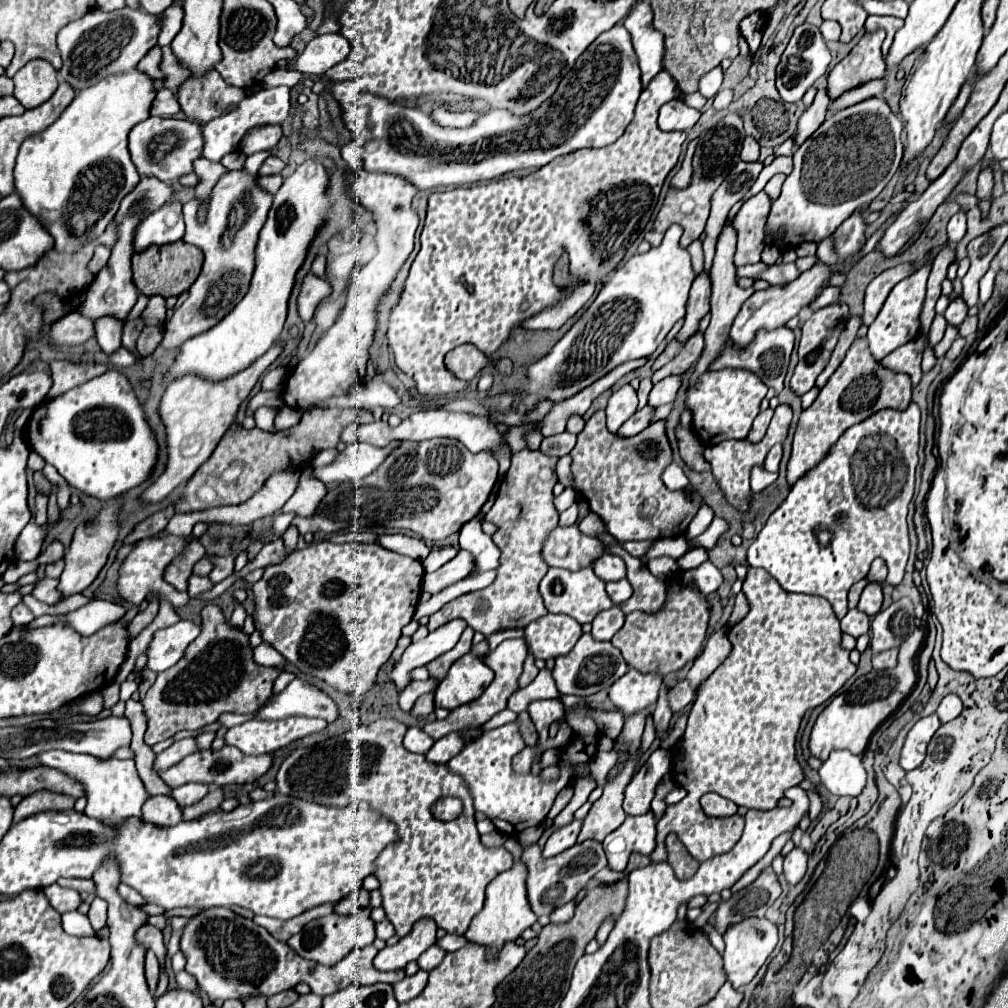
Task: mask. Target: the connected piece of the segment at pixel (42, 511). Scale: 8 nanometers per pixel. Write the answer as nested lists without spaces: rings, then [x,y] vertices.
[[[38,495],[36,497],[36,519],[34,519],[38,525],[46,523],[46,505],[48,505],[48,499],[44,495]]]

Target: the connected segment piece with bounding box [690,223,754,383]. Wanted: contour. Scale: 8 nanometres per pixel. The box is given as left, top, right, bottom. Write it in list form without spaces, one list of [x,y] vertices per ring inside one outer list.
[[[728,223],[724,229],[722,229],[722,235],[718,239],[718,245],[716,245],[716,257],[714,257],[714,265],[712,265],[712,273],[710,273],[710,281],[712,281],[712,297],[710,297],[710,315],[712,315],[712,321],[710,321],[710,327],[704,335],[704,351],[696,363],[696,369],[694,369],[694,375],[690,379],[696,381],[706,369],[708,365],[716,359],[716,355],[722,351],[726,339],[728,339],[728,333],[730,333],[730,327],[732,327],[732,321],[734,317],[738,315],[742,303],[754,293],[754,287],[750,289],[742,289],[738,283],[736,283],[736,267],[734,267],[734,243],[736,243],[736,233],[732,229],[732,223]]]

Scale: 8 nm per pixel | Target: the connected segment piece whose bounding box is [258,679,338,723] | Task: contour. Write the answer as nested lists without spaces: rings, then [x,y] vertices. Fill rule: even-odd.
[[[294,679],[282,693],[272,695],[270,703],[258,711],[258,719],[282,719],[292,715],[322,717],[324,721],[332,723],[338,719],[338,707],[314,685]]]

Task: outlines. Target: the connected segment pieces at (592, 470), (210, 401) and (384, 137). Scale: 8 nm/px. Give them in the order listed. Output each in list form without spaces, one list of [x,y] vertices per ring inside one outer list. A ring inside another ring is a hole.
[[[596,411],[586,421],[570,455],[576,487],[590,505],[590,511],[602,519],[606,531],[618,543],[684,535],[702,505],[696,491],[692,491],[692,495],[684,489],[668,491],[660,479],[664,467],[672,463],[672,449],[668,445],[664,421],[652,423],[638,435],[622,439],[606,429],[604,411]]]
[[[276,341],[262,357],[258,357],[258,361],[254,361],[254,365],[242,369],[242,373],[234,377],[228,377],[228,381],[206,381],[204,377],[198,377],[198,375],[186,375],[168,383],[160,403],[160,417],[164,425],[168,427],[168,465],[164,475],[144,491],[142,501],[150,501],[150,503],[162,501],[170,491],[186,483],[198,471],[202,463],[210,459],[222,435],[234,423],[240,403],[250,395],[260,375],[276,361],[282,349],[284,349],[284,343]],[[184,449],[186,451],[196,449],[196,453],[188,455]]]
[[[622,23],[614,25],[610,31],[602,33],[594,43],[590,43],[590,47],[576,59],[570,73],[562,77],[556,93],[550,99],[546,99],[546,103],[542,103],[534,113],[528,113],[528,115],[512,115],[510,111],[504,111],[504,109],[492,109],[474,127],[448,129],[448,127],[436,125],[430,119],[430,115],[426,115],[418,107],[402,107],[396,101],[388,101],[368,91],[348,92],[349,88],[352,88],[349,81],[332,81],[330,77],[320,75],[320,77],[314,77],[312,90],[318,95],[322,91],[330,91],[342,109],[342,118],[346,128],[356,137],[368,139],[370,149],[366,151],[364,147],[366,171],[394,173],[394,175],[406,177],[418,189],[438,189],[438,187],[482,183],[482,181],[500,177],[504,173],[516,171],[516,169],[540,169],[548,165],[550,161],[554,161],[556,157],[562,157],[578,149],[606,147],[614,143],[624,133],[628,123],[632,121],[634,107],[642,91],[638,59],[632,49],[630,35]]]

